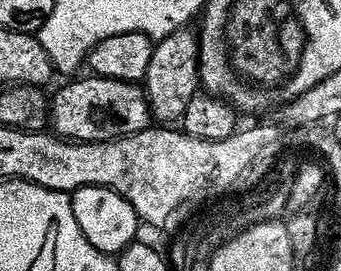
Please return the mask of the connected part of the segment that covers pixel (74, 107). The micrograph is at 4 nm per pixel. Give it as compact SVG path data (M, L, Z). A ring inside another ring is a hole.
M98 76L86 77L64 81L67 83L56 92L55 98L53 94L50 99L49 126L60 138L69 138L73 142L104 142L141 132L152 125L147 91L140 83Z

